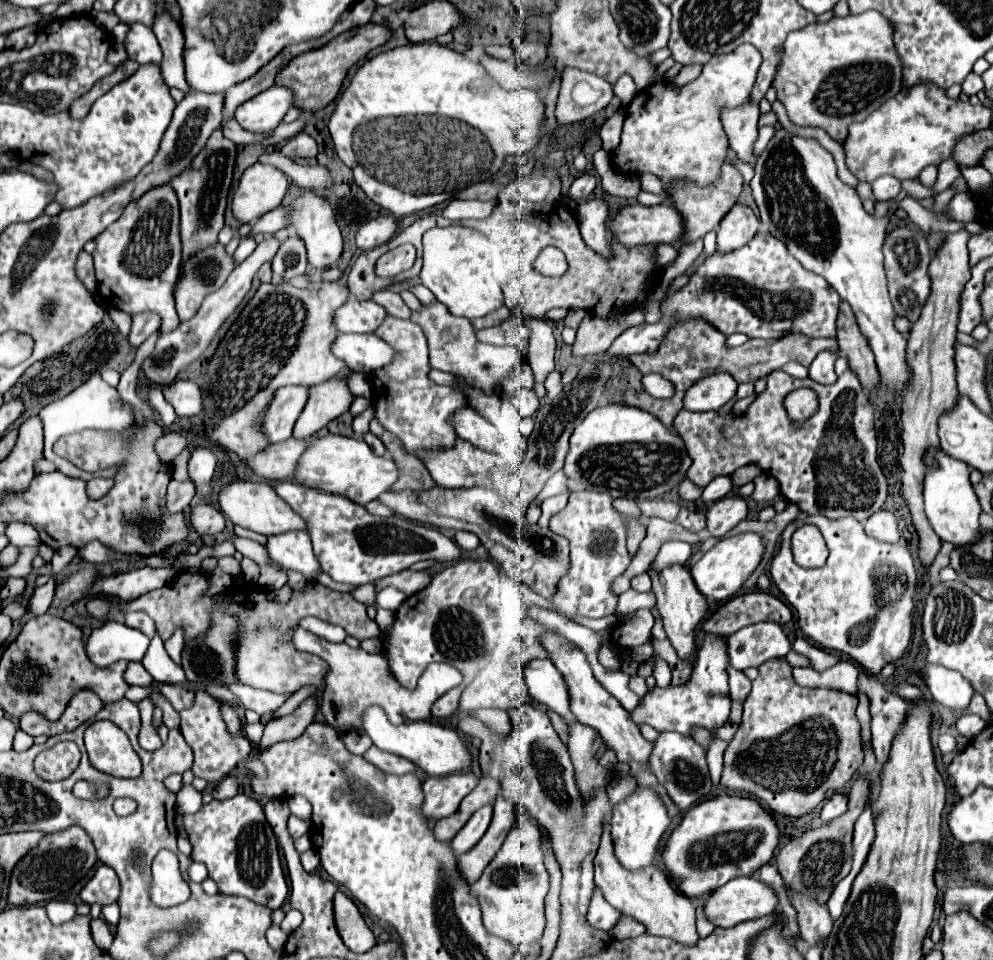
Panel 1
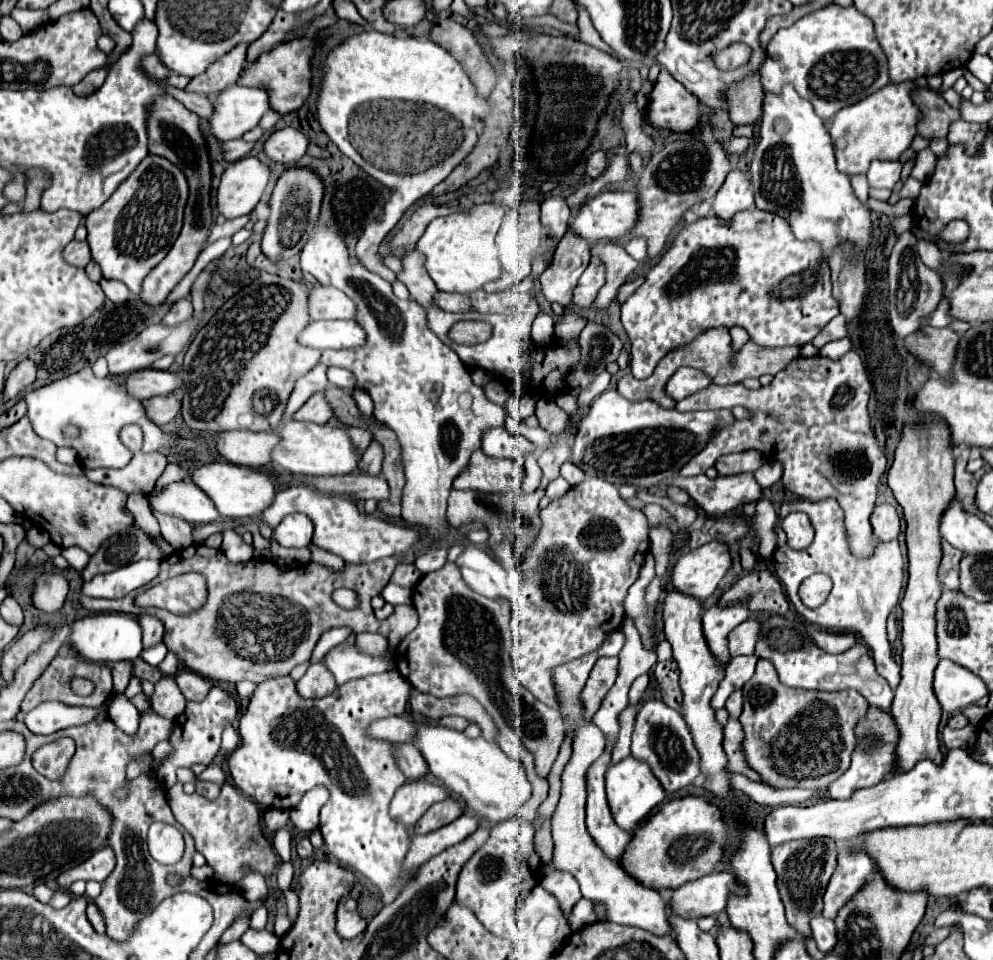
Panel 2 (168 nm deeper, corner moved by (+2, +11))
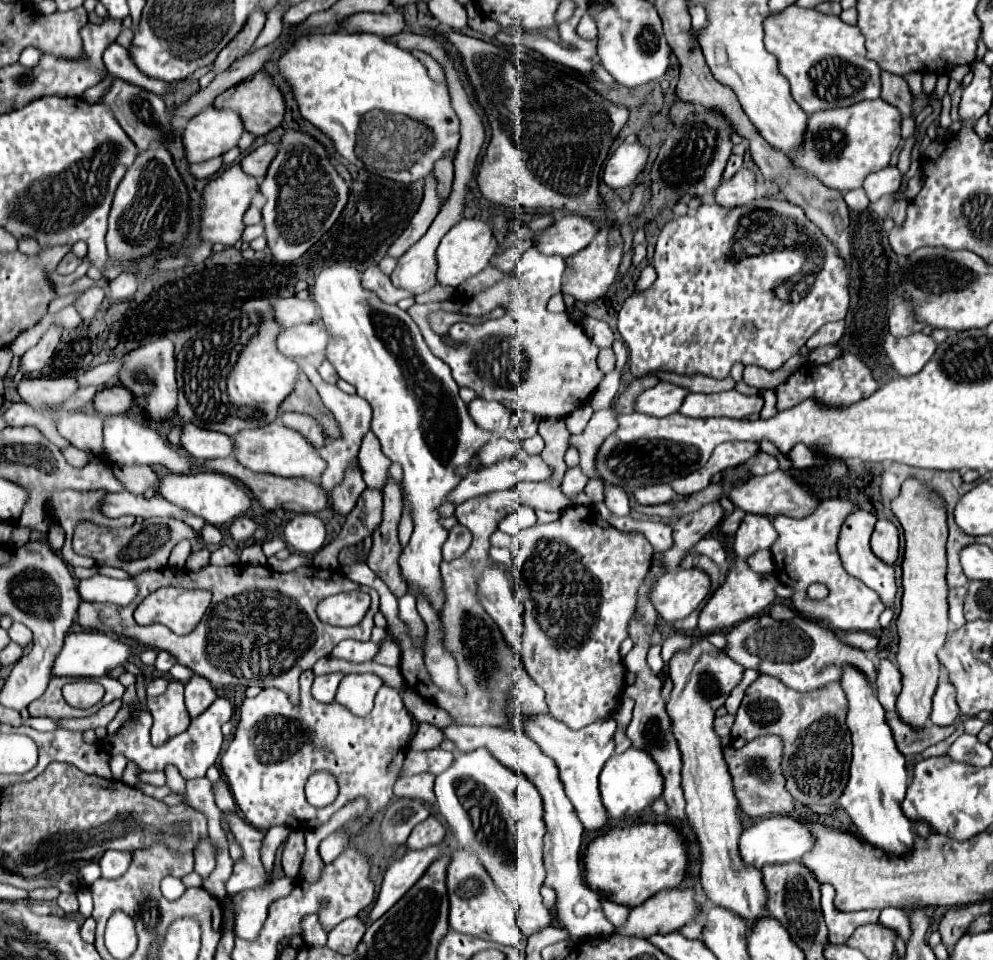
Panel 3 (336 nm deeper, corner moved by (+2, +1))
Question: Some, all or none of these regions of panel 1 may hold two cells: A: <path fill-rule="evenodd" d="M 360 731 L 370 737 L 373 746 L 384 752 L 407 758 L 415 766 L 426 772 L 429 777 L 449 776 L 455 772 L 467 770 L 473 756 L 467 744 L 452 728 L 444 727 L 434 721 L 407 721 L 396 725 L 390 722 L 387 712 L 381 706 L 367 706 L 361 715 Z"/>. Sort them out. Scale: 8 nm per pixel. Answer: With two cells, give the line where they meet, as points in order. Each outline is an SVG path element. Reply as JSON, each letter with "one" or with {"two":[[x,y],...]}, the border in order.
{"A":"one"}

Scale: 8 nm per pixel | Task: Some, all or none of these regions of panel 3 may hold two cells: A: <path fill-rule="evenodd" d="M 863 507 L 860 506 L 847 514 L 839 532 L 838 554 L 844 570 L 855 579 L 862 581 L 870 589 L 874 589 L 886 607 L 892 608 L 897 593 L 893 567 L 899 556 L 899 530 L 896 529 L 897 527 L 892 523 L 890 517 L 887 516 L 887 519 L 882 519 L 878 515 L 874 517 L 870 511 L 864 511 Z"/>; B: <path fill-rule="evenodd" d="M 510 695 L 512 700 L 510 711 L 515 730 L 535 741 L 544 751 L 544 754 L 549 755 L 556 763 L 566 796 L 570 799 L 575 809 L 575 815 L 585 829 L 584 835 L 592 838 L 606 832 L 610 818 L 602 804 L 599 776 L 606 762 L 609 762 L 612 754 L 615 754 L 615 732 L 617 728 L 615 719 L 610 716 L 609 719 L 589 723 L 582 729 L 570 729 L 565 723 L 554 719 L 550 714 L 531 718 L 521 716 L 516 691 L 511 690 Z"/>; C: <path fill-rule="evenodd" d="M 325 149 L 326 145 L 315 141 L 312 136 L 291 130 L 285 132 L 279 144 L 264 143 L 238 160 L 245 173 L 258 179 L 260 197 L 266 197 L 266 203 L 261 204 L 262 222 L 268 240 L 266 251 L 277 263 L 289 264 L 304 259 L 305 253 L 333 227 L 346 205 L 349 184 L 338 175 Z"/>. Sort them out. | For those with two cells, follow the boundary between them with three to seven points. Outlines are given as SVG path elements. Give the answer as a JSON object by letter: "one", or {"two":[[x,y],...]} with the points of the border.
{"A":{"two":[[878,517],[870,536],[870,549],[893,566]]},"B":"one","C":{"two":[[279,144],[277,153],[260,182]]}}

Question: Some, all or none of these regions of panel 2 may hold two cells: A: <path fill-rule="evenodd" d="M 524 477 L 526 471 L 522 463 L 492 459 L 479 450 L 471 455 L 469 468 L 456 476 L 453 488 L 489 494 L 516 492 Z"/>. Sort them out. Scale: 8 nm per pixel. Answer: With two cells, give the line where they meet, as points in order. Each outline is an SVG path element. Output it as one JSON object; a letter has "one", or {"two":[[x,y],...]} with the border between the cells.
{"A":"one"}

